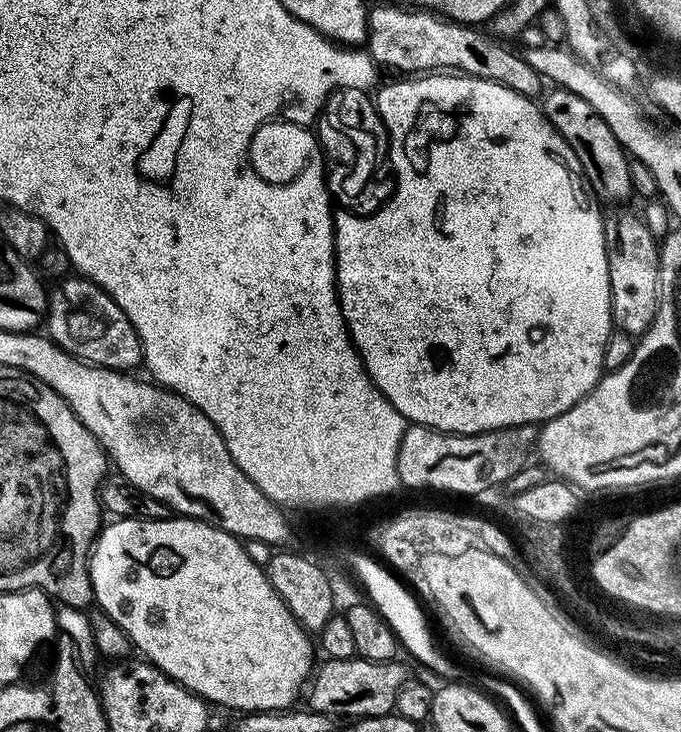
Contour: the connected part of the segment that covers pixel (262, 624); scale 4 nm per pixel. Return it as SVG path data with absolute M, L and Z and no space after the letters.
M116 518L111 521L113 524L105 523L101 527L100 534L96 538L95 545L88 557L88 577L92 583L92 594L95 603L98 605L100 603L99 611L103 615L107 616L113 621L125 633L129 641L133 645L136 644L141 648L143 655L147 657L151 663L155 664L161 672L165 672L171 680L176 681L176 683L182 685L183 688L189 688L192 692L195 692L197 696L201 696L203 700L211 702L213 705L225 704L228 708L238 708L239 713L252 713L252 712L282 712L291 709L296 699L301 699L302 693L305 691L306 685L309 683L310 677L314 672L314 663L312 664L312 644L314 648L314 640L311 635L302 627L299 622L294 618L294 614L286 606L286 602L282 602L282 598L274 590L274 586L268 581L267 571L263 567L260 568L258 565L252 561L252 556L247 552L245 545L241 543L237 537L231 536L229 532L223 532L222 529L214 527L212 524L205 524L203 520L194 520L191 518L169 518L166 520L150 520L147 518Z

